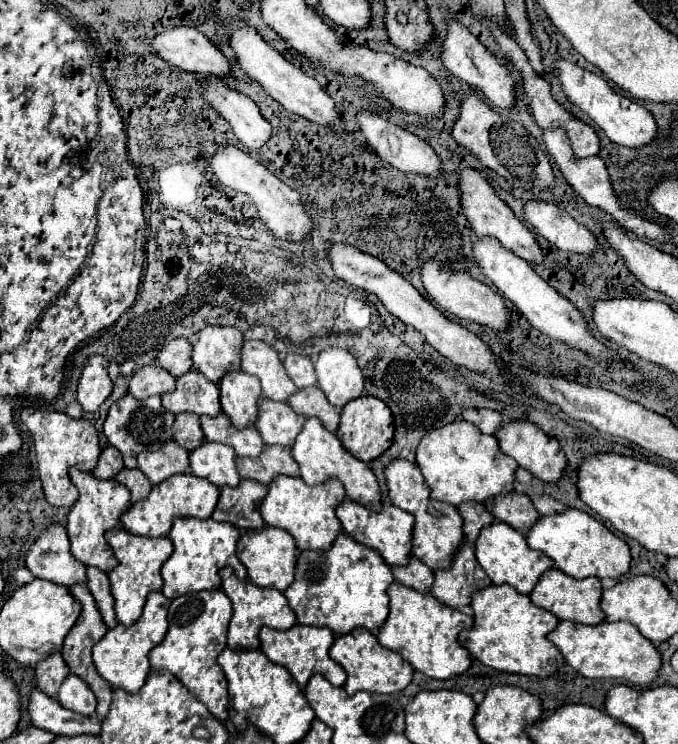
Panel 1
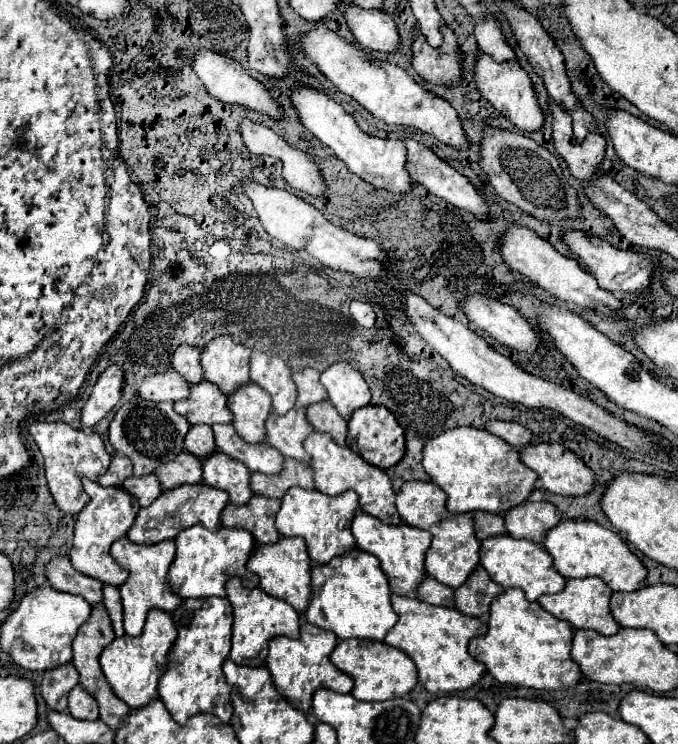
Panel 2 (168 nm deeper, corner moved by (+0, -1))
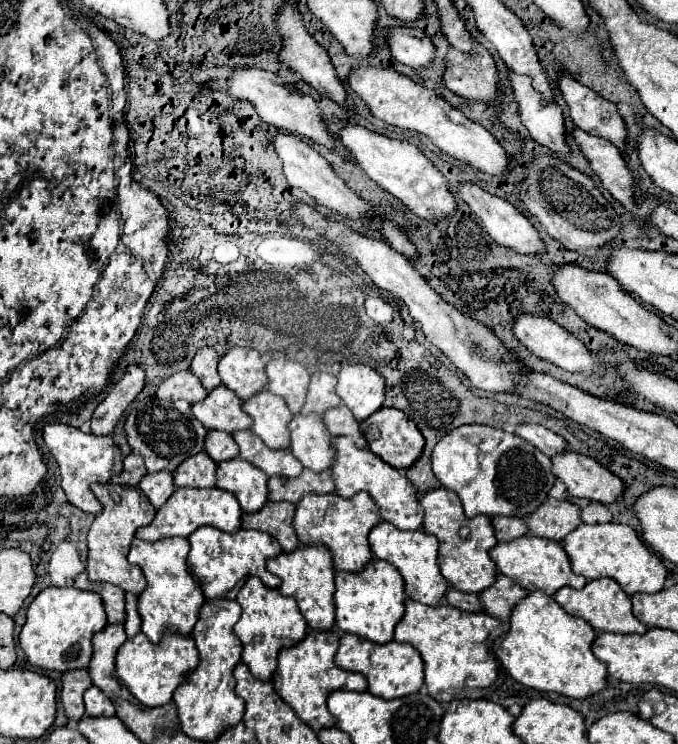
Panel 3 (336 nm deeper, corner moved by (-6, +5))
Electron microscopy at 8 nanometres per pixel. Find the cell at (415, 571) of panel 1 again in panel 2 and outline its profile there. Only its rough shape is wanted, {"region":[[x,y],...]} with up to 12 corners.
{"region":[[430,575],[416,589],[430,605],[452,607],[452,589]]}

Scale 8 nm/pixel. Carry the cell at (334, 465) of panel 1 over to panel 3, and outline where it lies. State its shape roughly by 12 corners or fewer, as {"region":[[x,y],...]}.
{"region":[[334,437],[336,493],[366,491],[396,529],[422,529],[406,475],[350,437]]}

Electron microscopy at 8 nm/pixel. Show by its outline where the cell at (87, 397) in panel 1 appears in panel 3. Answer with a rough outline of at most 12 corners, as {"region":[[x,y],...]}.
{"region":[[128,367],[92,417],[94,435],[112,435],[144,389],[146,373]]}

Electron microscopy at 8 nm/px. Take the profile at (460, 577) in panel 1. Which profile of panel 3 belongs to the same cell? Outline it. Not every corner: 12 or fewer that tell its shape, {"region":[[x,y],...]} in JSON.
{"region":[[498,575],[480,593],[488,615],[508,621],[528,591],[510,577]]}

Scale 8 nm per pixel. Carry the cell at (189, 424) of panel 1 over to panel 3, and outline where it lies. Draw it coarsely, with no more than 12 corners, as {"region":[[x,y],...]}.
{"region":[[208,431],[206,453],[222,463],[238,457],[232,435]]}

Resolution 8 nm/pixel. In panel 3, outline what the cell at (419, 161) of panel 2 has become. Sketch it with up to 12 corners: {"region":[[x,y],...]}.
{"region":[[472,183],[460,197],[490,237],[520,255],[546,255],[538,229],[512,203]]}

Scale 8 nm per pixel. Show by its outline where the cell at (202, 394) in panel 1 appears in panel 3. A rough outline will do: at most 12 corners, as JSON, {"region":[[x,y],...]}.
{"region":[[224,385],[192,405],[206,429],[250,429],[252,417]]}

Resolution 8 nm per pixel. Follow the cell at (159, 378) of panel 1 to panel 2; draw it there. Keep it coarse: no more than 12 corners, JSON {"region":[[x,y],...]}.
{"region":[[174,369],[148,375],[138,393],[148,401],[180,401],[186,383]]}

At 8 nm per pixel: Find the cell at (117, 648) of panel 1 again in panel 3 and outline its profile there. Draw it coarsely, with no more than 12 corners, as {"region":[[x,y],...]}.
{"region":[[192,637],[128,639],[116,673],[146,707],[172,701],[198,667]]}

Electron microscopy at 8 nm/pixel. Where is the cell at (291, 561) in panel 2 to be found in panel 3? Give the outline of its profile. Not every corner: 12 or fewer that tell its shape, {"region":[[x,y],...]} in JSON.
{"region":[[322,545],[268,561],[314,631],[334,629],[334,565]]}

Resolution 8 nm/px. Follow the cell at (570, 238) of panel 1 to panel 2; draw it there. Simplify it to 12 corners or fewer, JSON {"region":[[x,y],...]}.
{"region":[[578,229],[562,243],[598,285],[644,291],[656,259],[622,251]]}

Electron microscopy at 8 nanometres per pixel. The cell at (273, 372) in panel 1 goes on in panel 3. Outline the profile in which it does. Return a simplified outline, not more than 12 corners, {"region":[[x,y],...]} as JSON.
{"region":[[290,359],[266,365],[268,391],[300,413],[308,369]]}

